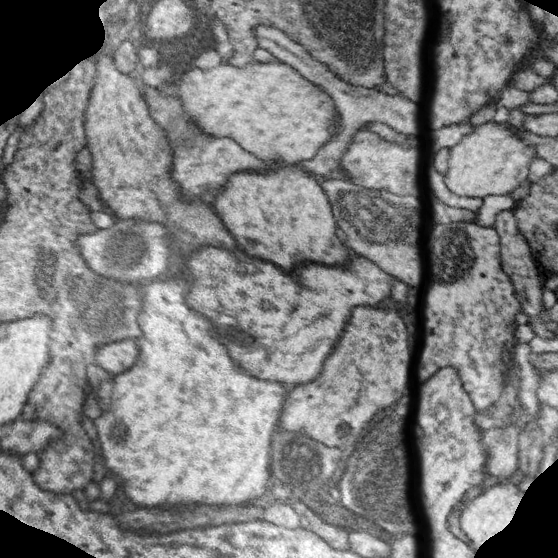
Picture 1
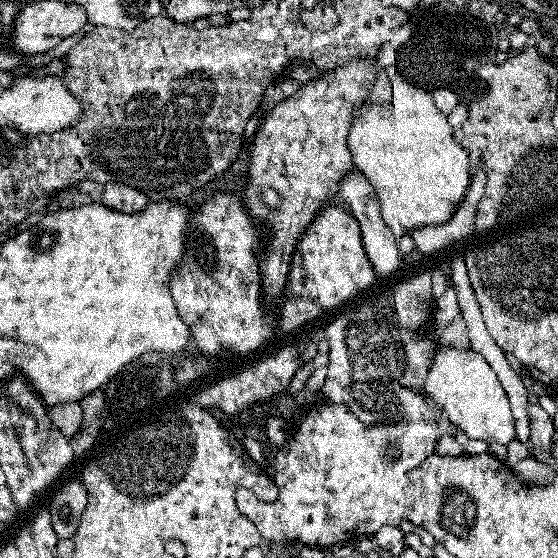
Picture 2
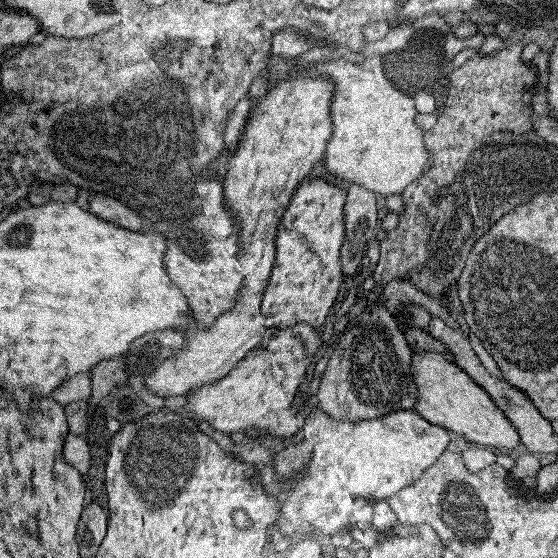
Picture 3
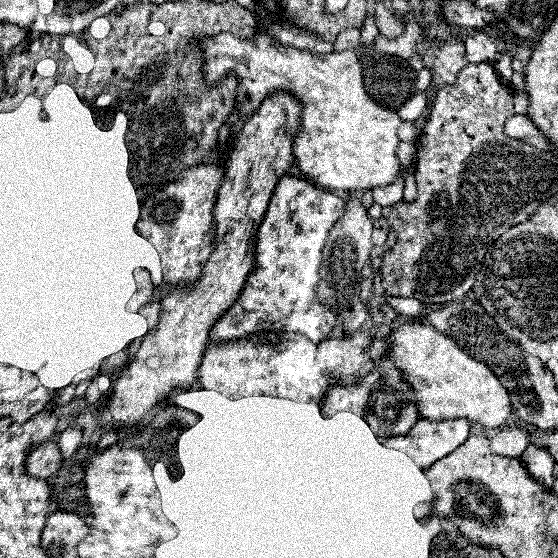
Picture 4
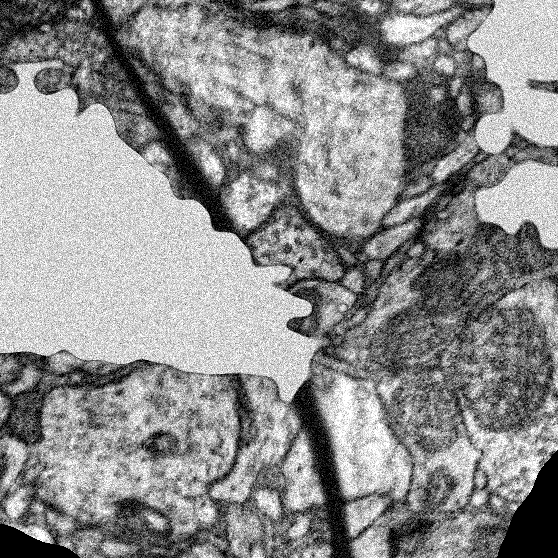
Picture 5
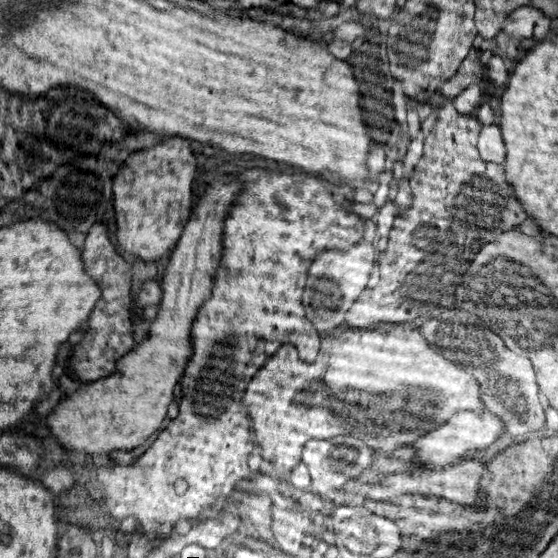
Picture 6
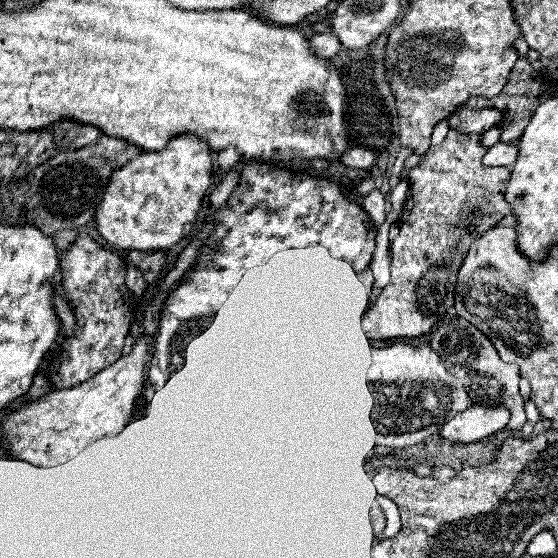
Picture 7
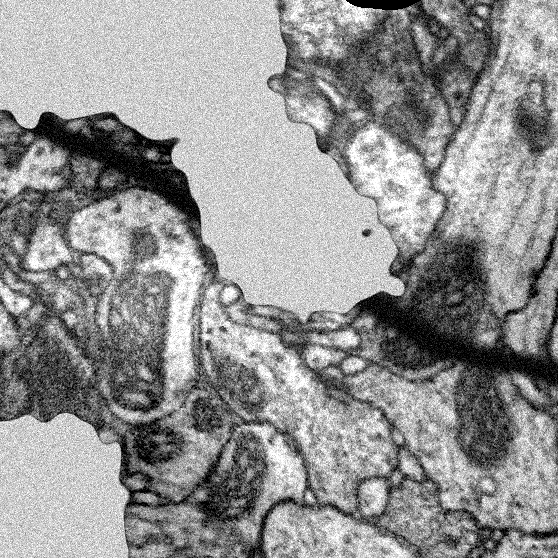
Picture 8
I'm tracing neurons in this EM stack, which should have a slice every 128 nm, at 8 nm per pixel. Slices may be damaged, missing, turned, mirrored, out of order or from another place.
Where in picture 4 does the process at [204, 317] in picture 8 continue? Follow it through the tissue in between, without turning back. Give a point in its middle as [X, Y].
[481, 181]

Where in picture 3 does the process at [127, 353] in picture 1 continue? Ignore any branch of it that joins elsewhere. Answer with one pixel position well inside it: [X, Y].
[112, 210]

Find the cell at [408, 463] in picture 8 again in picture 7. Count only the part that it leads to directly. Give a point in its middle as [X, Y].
[470, 121]

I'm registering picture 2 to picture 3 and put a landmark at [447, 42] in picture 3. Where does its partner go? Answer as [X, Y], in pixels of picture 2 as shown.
[453, 37]

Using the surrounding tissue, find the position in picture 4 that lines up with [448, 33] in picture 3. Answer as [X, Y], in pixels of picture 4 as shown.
[430, 44]

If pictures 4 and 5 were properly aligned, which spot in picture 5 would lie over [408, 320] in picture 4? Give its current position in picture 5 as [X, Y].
[352, 377]

